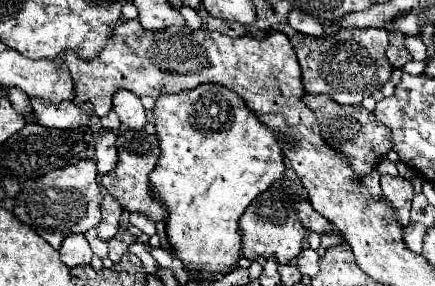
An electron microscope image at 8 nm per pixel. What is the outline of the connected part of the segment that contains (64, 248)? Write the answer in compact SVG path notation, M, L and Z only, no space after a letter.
M71 234L63 240L61 248L59 248L59 254L61 254L61 260L73 268L73 266L85 266L91 262L93 258L93 252L91 252L91 246L87 242L87 238L83 234Z

